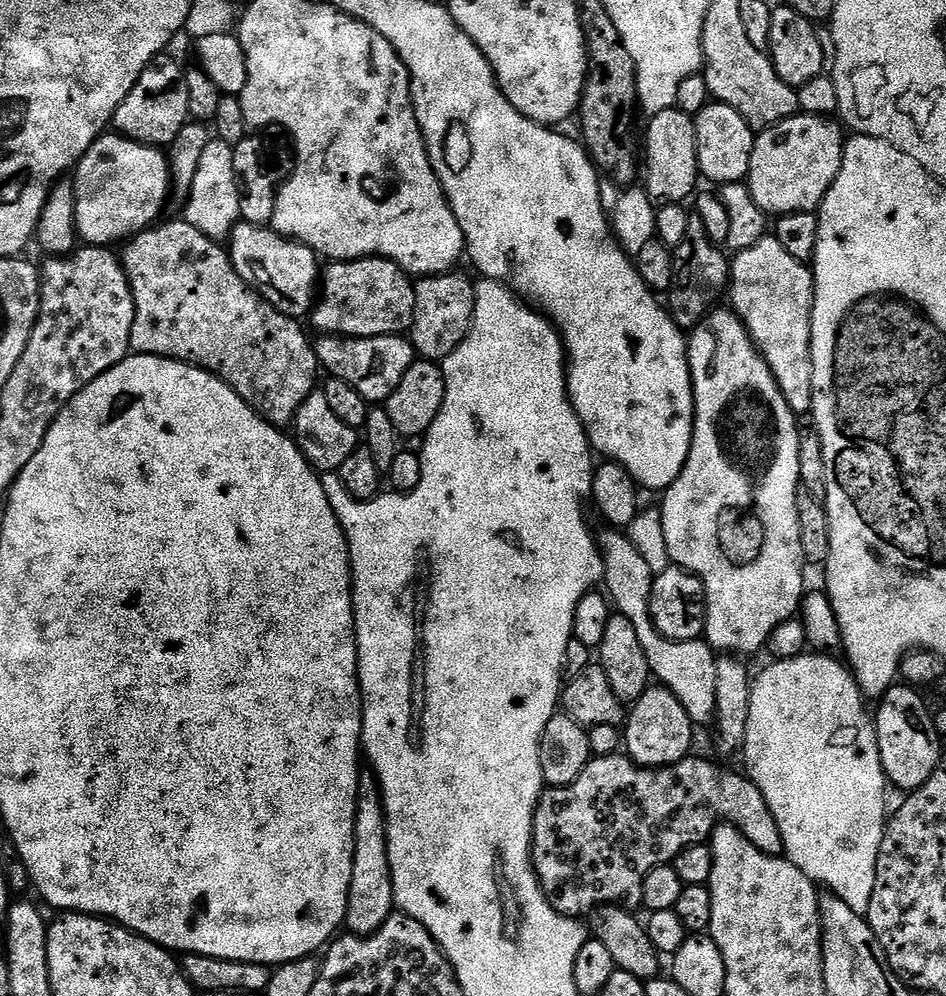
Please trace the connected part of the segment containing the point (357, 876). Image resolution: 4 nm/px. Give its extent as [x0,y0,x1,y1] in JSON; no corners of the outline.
[344,771,396,936]

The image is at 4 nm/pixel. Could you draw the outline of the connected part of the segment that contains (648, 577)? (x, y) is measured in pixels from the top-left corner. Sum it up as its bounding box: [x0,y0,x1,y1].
[598,530,717,725]

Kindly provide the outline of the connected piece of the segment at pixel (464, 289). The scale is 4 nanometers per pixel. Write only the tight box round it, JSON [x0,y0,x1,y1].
[410,271,476,362]

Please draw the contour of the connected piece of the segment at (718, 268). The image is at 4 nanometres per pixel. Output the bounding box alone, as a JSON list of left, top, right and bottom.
[666,215,730,330]

